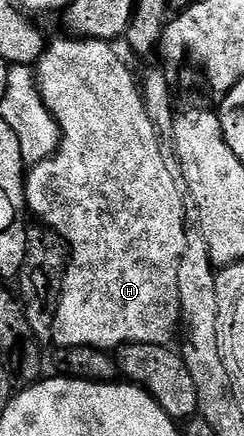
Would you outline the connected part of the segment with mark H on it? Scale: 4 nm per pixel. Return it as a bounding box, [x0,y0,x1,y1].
[25,37,187,349]

